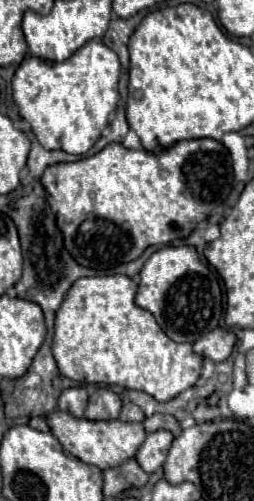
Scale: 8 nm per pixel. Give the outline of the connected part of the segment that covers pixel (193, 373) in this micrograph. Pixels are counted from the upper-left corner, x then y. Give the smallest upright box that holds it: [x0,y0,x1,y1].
[53,275,203,403]

